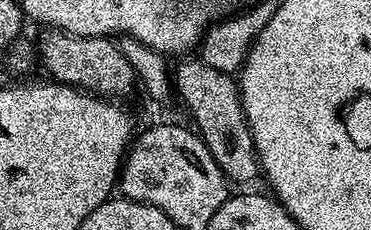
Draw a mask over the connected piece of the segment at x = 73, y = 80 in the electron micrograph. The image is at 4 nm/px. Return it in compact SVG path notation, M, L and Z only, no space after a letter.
M58 30L44 33L39 40L39 56L47 67L46 75L52 81L104 98L123 98L119 96L125 95L131 87L136 87L137 77L133 66L118 50L114 39L106 36L71 36Z

